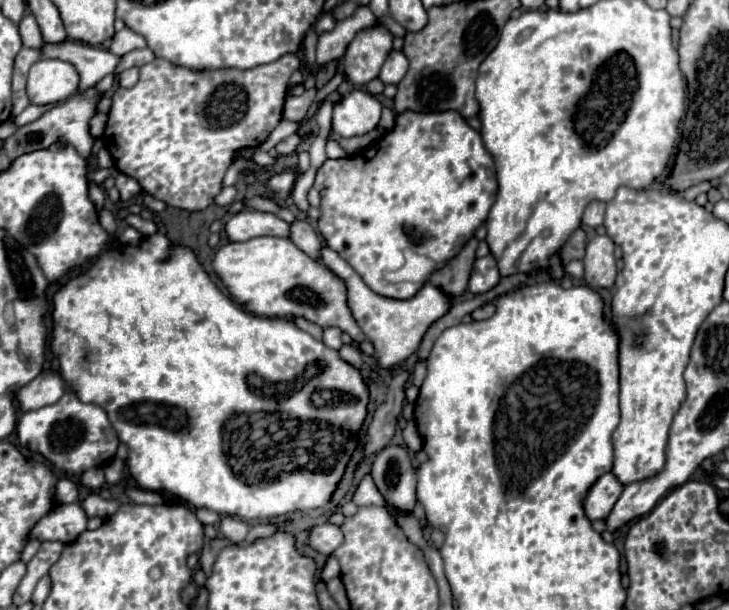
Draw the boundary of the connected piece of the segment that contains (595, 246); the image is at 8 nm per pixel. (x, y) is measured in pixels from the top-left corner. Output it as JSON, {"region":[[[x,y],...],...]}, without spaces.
{"region":[[[594,236],[586,244],[584,280],[592,288],[612,288],[616,280],[614,242],[608,236]]]}

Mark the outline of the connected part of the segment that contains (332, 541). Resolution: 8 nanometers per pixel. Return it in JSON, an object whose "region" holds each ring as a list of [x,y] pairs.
{"region":[[[322,524],[312,528],[310,532],[310,546],[322,554],[332,554],[340,544],[342,544],[344,536],[340,526],[334,524]]]}

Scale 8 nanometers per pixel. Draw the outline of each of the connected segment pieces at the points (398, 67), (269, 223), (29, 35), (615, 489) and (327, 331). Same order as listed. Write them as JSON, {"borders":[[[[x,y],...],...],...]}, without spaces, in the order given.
{"borders":[[[[392,50],[390,56],[386,58],[386,62],[384,62],[378,78],[380,78],[384,84],[398,84],[398,82],[404,78],[406,70],[408,70],[408,60],[406,60],[406,56],[404,56],[402,52]]],[[[244,210],[226,222],[226,234],[232,242],[244,242],[256,236],[290,236],[290,224],[280,220],[276,214],[270,212],[256,212],[256,210]]],[[[28,14],[28,16],[24,16],[20,20],[20,36],[22,36],[22,44],[26,48],[40,50],[42,44],[44,44],[42,34],[40,34],[40,28],[38,28],[38,24],[36,24],[36,20],[34,20],[32,14]]],[[[614,474],[600,476],[584,500],[586,516],[590,520],[606,520],[606,516],[614,508],[616,500],[620,498],[622,488],[624,488],[624,484]]],[[[324,328],[324,338],[322,342],[334,350],[338,350],[342,346],[342,330],[340,328]]]]}

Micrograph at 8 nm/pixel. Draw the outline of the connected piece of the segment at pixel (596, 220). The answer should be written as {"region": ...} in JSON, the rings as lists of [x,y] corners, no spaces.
{"region":[[[590,202],[584,210],[584,216],[582,216],[582,224],[586,226],[600,226],[604,222],[604,210],[606,210],[606,204],[604,202]]]}

